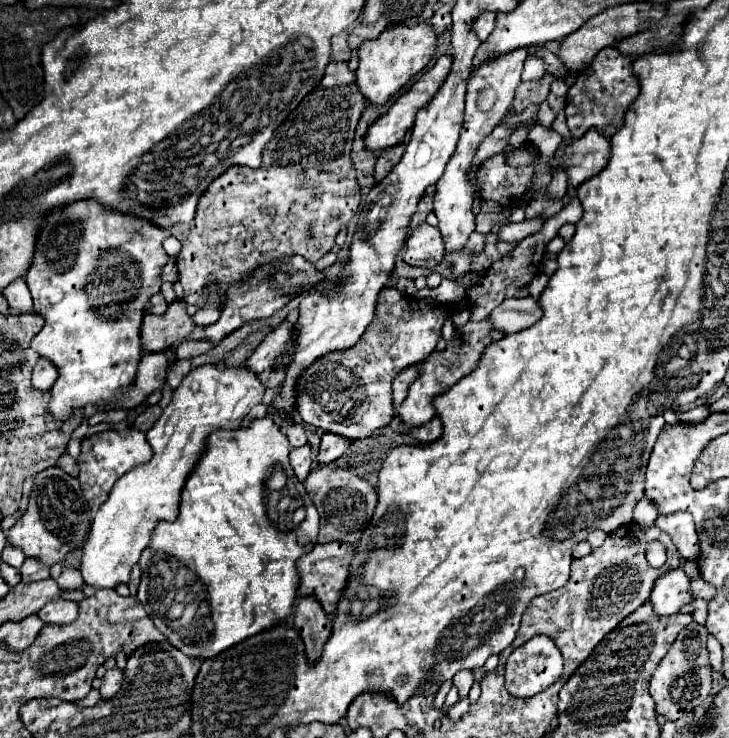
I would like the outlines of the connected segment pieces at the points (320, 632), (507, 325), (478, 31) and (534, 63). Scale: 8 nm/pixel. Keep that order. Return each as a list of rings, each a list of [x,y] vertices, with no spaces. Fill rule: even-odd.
[[[298,598],[292,620],[294,626],[300,628],[308,658],[318,660],[322,646],[330,636],[330,616],[324,612],[316,598]]]
[[[528,296],[504,300],[496,310],[492,310],[492,316],[488,316],[488,320],[492,322],[492,326],[496,326],[496,330],[512,334],[532,326],[536,320],[540,320],[540,316],[542,310],[538,308],[536,298]]]
[[[486,12],[486,14],[480,14],[480,18],[476,18],[476,22],[472,22],[472,30],[480,40],[486,40],[488,34],[492,32],[494,18],[496,18],[494,12]]]
[[[528,56],[526,62],[524,62],[522,80],[538,80],[538,78],[544,76],[544,72],[546,72],[546,68],[544,68],[542,60],[536,58],[536,56]]]

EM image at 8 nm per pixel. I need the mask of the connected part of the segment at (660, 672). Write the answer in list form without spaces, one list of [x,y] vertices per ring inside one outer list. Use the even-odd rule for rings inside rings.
[[[692,622],[686,626],[676,642],[670,646],[668,654],[658,664],[652,680],[650,680],[650,694],[656,702],[658,714],[662,714],[666,720],[680,720],[684,714],[692,712],[700,704],[706,702],[712,690],[712,668],[706,654],[706,638],[708,630],[706,626],[700,626]]]

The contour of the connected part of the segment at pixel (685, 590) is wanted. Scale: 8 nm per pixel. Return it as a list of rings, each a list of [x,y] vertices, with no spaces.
[[[678,568],[656,578],[650,594],[650,602],[656,614],[676,614],[680,606],[688,604],[690,600],[690,578],[684,574],[684,570]]]

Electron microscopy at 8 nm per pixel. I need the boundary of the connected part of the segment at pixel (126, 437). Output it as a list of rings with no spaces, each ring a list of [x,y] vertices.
[[[110,430],[110,432],[96,432],[88,438],[82,440],[82,452],[78,456],[78,468],[80,468],[80,474],[78,474],[78,482],[84,490],[84,498],[90,506],[90,518],[96,514],[96,510],[104,504],[104,500],[108,500],[108,494],[112,490],[112,486],[116,484],[116,480],[126,474],[128,470],[148,462],[152,458],[152,448],[148,446],[148,440],[146,440],[146,434],[140,432],[140,430],[126,430],[126,432],[116,432],[116,430]]]

